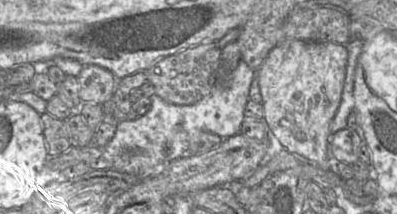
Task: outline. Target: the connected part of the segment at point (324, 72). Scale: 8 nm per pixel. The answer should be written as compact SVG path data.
M290 40L270 50L256 71L264 123L282 148L303 164L330 170L330 123L341 101L347 61L345 45Z

